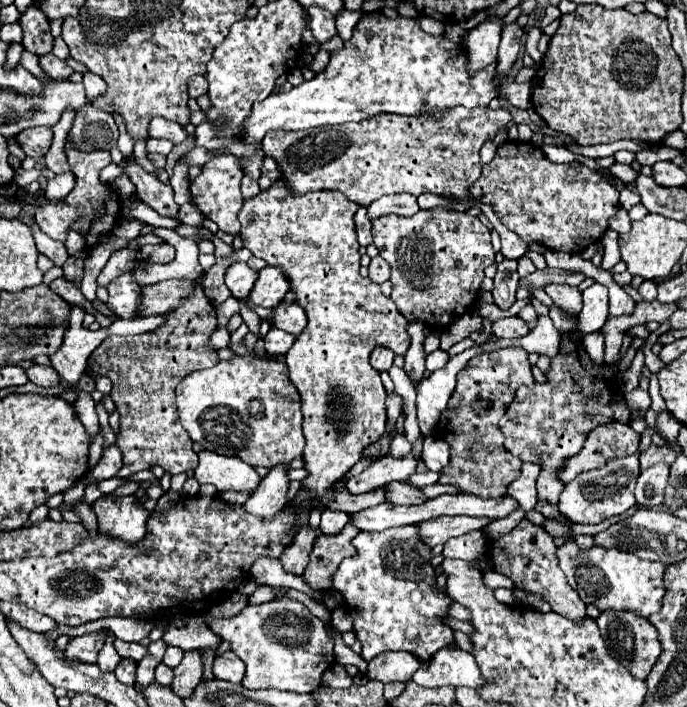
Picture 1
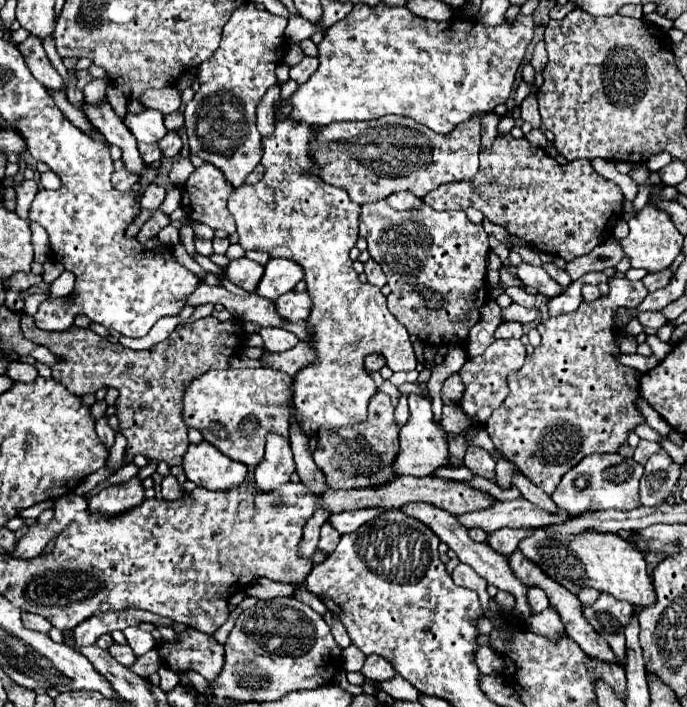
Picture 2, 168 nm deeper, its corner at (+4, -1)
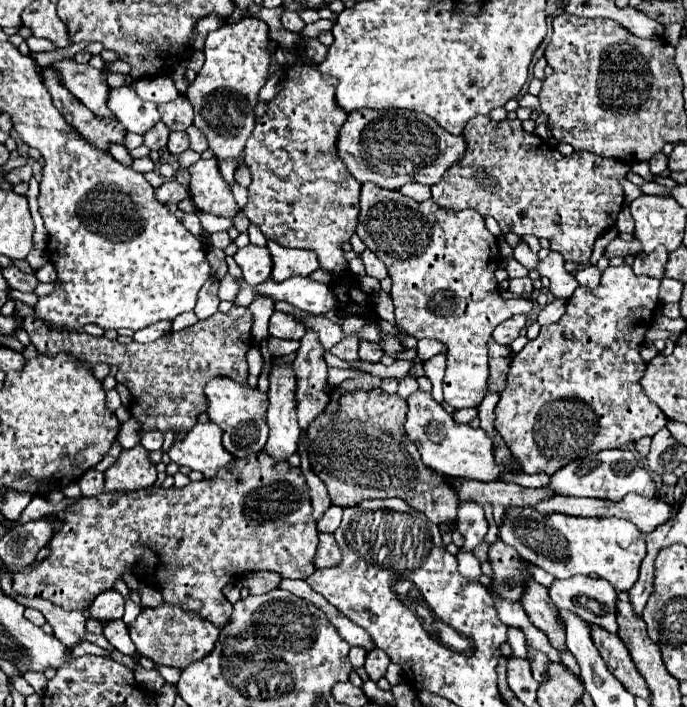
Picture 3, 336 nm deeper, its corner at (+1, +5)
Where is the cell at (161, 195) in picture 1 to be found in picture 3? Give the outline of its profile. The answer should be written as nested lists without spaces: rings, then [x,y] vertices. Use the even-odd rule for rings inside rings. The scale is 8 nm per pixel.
[[[62,60],[52,64],[60,72],[62,84],[98,118],[116,120],[116,116],[108,108],[110,86],[106,84],[100,70],[90,68],[88,64],[76,64],[74,60]]]

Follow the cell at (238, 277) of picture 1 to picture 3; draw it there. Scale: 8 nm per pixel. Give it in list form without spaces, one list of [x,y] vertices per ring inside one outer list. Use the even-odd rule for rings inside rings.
[[[250,244],[246,248],[240,248],[234,254],[234,260],[242,268],[242,276],[250,286],[258,286],[260,282],[266,282],[270,278],[272,260],[268,248],[258,248]]]

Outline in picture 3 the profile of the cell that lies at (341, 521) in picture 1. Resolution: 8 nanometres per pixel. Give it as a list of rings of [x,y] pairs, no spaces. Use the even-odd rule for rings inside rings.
[[[320,532],[318,538],[320,538],[320,544],[318,544],[318,554],[316,554],[316,568],[338,564],[340,558],[342,558],[342,554],[338,550],[338,544],[334,540],[334,534]]]

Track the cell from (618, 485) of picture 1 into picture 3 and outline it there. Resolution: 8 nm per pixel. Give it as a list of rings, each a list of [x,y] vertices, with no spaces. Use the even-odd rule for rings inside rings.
[[[604,450],[600,454],[590,454],[588,458],[582,458],[580,462],[570,462],[564,466],[564,470],[558,470],[548,488],[556,492],[558,496],[590,496],[590,498],[604,498],[604,500],[614,500],[620,502],[626,494],[634,492],[644,498],[654,498],[656,496],[656,486],[652,476],[648,474],[646,468],[638,464],[638,458],[630,450]]]

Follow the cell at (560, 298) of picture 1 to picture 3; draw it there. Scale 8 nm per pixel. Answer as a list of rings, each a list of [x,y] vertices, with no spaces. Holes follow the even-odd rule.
[[[520,242],[516,248],[514,248],[514,258],[522,264],[522,266],[526,266],[528,270],[536,270],[536,266],[538,266],[538,256],[524,244],[524,242]]]

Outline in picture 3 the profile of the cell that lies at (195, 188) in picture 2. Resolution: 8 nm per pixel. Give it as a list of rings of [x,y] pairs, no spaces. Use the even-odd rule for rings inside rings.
[[[214,158],[198,160],[188,170],[192,176],[190,198],[194,200],[200,212],[230,218],[230,220],[240,212],[240,206],[232,196],[230,184],[222,178],[218,162]]]

